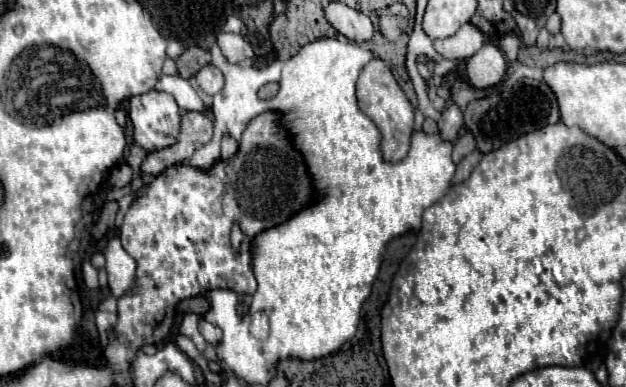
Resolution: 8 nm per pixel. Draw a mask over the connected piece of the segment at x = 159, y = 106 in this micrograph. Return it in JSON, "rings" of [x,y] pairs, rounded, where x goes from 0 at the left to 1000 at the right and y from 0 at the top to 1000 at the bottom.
{"rings":[[[236,235],[208,251],[204,297],[214,323],[214,370],[233,390],[249,390],[281,370],[288,333],[288,287],[275,245]]]}

